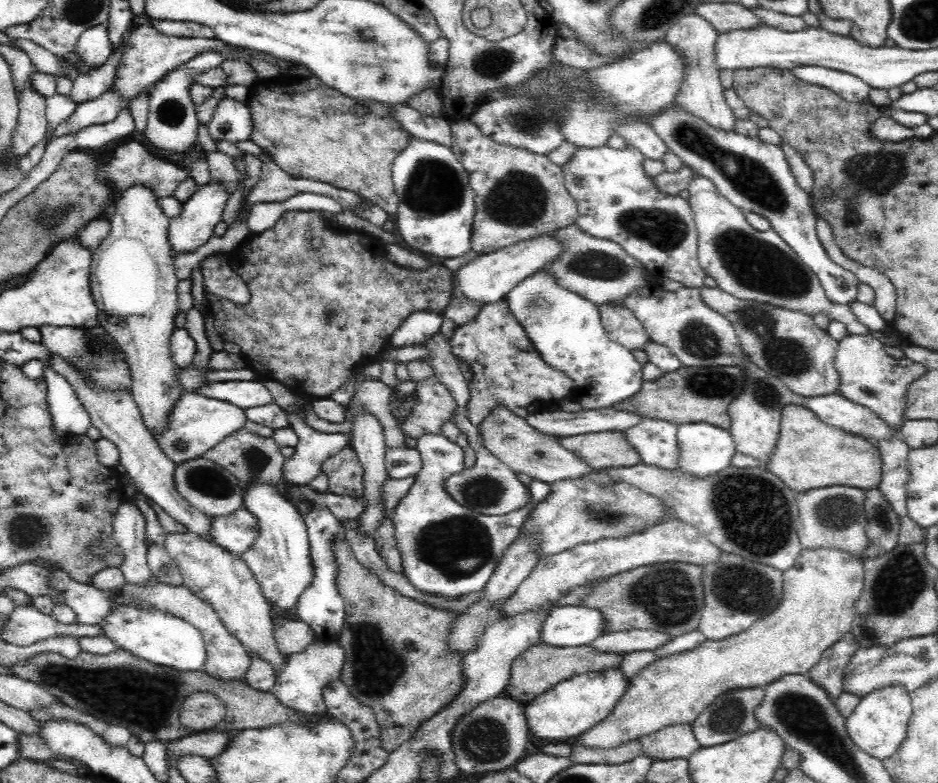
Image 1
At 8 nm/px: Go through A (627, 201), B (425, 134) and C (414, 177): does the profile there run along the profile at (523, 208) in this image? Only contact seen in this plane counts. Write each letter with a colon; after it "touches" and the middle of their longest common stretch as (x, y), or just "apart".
A: touches (569, 194)
B: touches (451, 134)
C: touches (473, 192)

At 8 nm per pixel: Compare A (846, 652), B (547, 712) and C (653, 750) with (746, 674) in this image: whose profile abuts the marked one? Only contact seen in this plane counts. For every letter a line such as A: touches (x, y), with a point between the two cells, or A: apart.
A: touches (825, 650)
B: touches (602, 719)
C: touches (663, 728)

